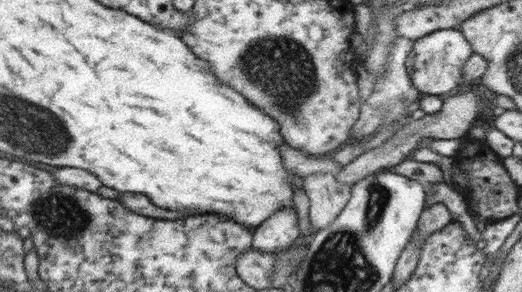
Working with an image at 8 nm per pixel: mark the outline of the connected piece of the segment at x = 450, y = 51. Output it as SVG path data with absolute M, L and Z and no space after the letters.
M459 28L439 29L413 43L406 65L414 87L422 95L450 95L465 87L463 67L473 54L471 43Z

